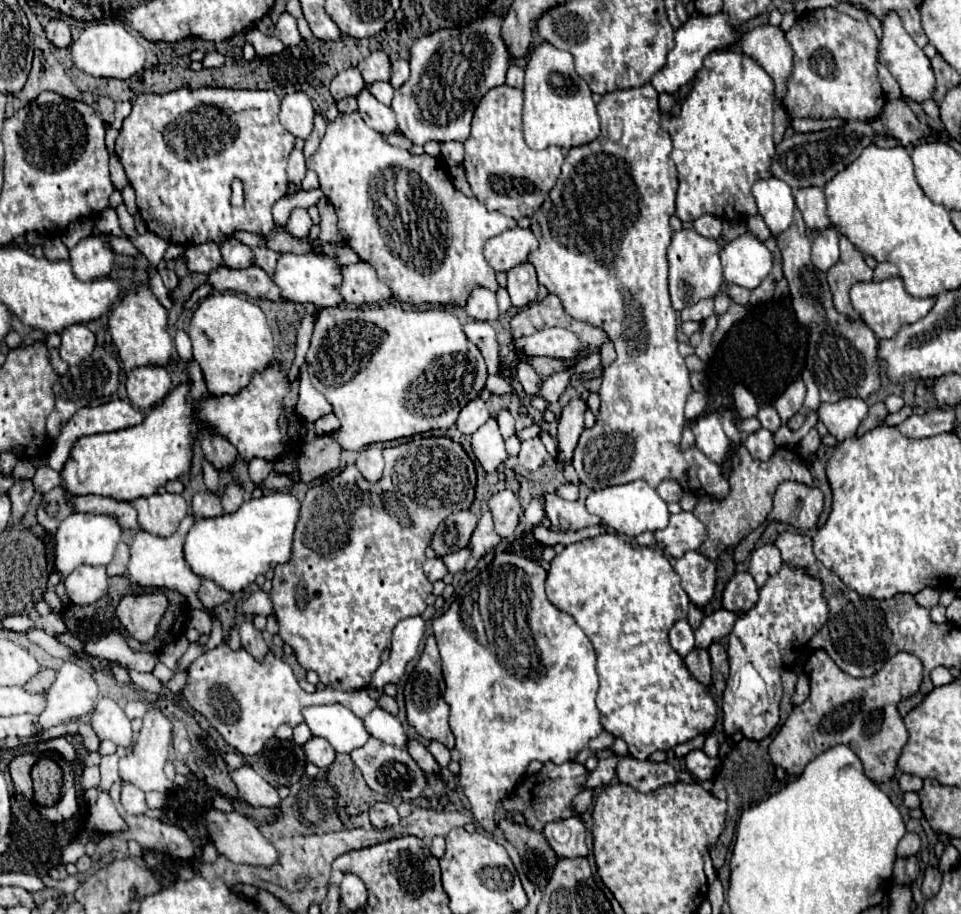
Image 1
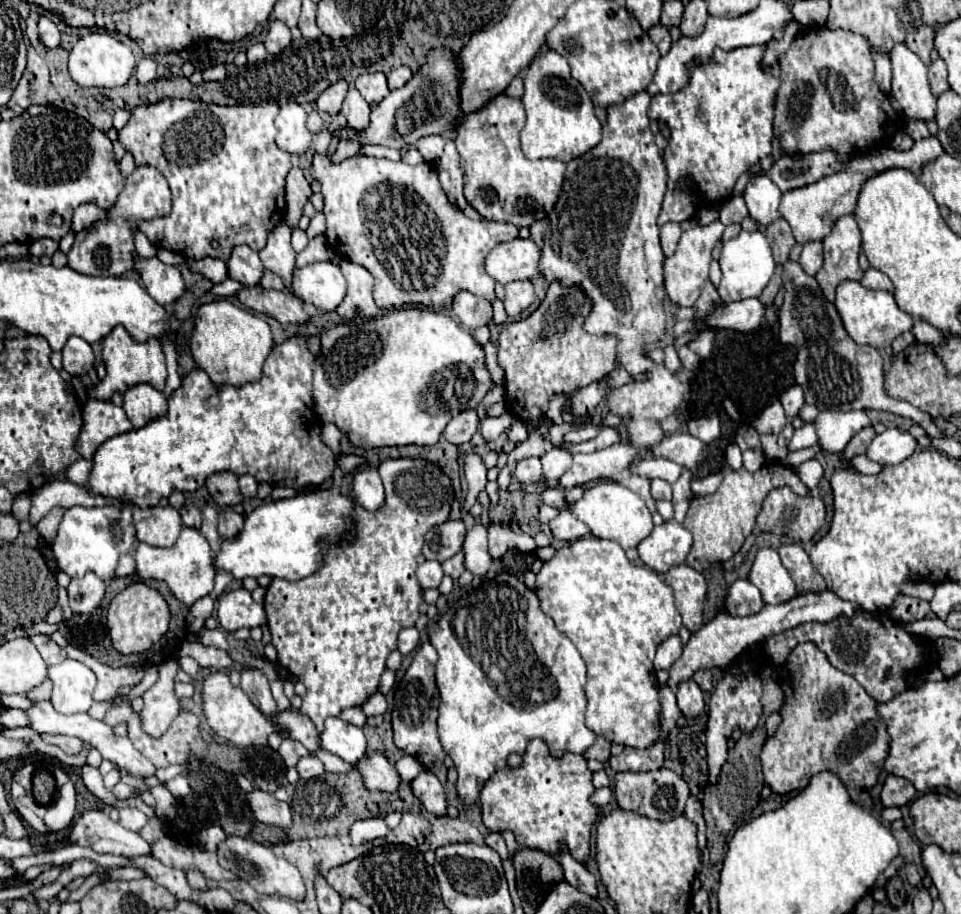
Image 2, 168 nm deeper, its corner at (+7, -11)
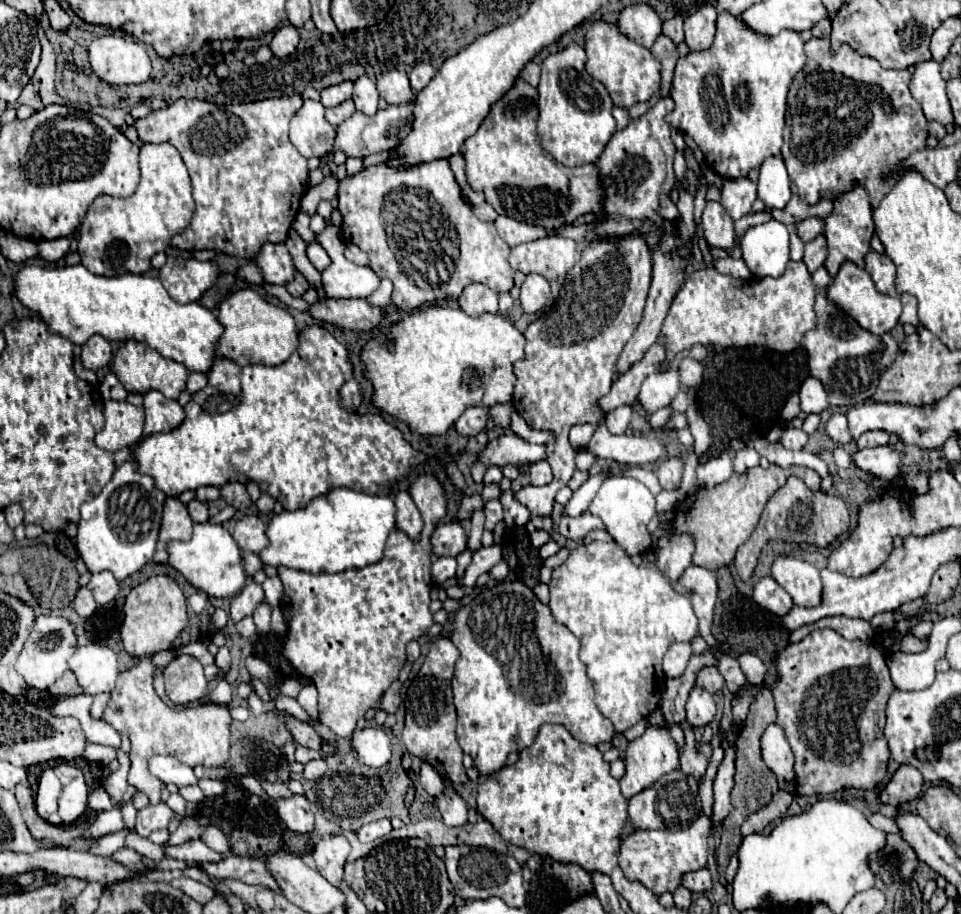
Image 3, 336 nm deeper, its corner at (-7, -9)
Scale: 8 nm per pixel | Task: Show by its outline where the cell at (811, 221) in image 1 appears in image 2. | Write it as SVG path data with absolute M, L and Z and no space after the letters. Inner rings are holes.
M936 137L916 141L910 151L896 151L896 149L888 147L888 149L880 149L880 151L872 151L872 153L860 153L852 159L852 163L850 163L850 167L846 167L846 171L838 171L838 175L830 175L830 179L820 179L818 183L810 183L810 187L798 187L798 191L782 193L780 213L792 227L792 233L800 245L804 245L808 241L822 241L830 233L830 229L838 217L854 213L854 207L858 201L858 191L862 189L862 183L866 183L866 179L870 179L882 171L894 169L894 167L908 169L914 175L918 175L918 171L922 171L922 163L930 163L930 159L936 159L942 153L944 153L944 147L940 145L940 141Z

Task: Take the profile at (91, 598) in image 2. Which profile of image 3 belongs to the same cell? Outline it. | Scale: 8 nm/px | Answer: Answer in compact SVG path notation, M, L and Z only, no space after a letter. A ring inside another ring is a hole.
M102 571L102 573L94 573L90 577L88 589L94 595L94 601L98 605L106 605L110 603L116 595L118 595L118 581L114 579L114 575L110 571Z

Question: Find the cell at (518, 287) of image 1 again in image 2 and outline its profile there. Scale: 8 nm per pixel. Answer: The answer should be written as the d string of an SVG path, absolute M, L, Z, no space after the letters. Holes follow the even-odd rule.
M512 281L506 283L504 307L508 317L518 317L524 309L528 309L536 301L536 293L530 281Z

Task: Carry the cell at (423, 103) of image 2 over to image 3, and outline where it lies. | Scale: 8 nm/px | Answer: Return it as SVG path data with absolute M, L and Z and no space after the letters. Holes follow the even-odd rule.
M416 99L400 105L388 105L386 109L380 109L374 117L364 117L360 111L354 111L352 117L348 117L344 123L338 125L334 149L342 149L348 157L368 157L384 149L394 149L412 131L414 105L416 105Z

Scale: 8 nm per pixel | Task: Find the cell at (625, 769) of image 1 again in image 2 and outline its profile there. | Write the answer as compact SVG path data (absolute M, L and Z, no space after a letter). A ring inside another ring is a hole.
M666 767L646 773L616 773L614 797L618 801L618 807L624 811L632 811L656 821L670 821L684 813L686 801L690 797L690 787L680 775Z

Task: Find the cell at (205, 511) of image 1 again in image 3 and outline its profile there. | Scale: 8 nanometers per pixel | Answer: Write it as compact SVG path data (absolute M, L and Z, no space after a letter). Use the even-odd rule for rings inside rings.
M192 499L188 503L188 511L190 511L190 517L194 523L206 523L208 521L208 507L206 503L198 501L198 499Z

